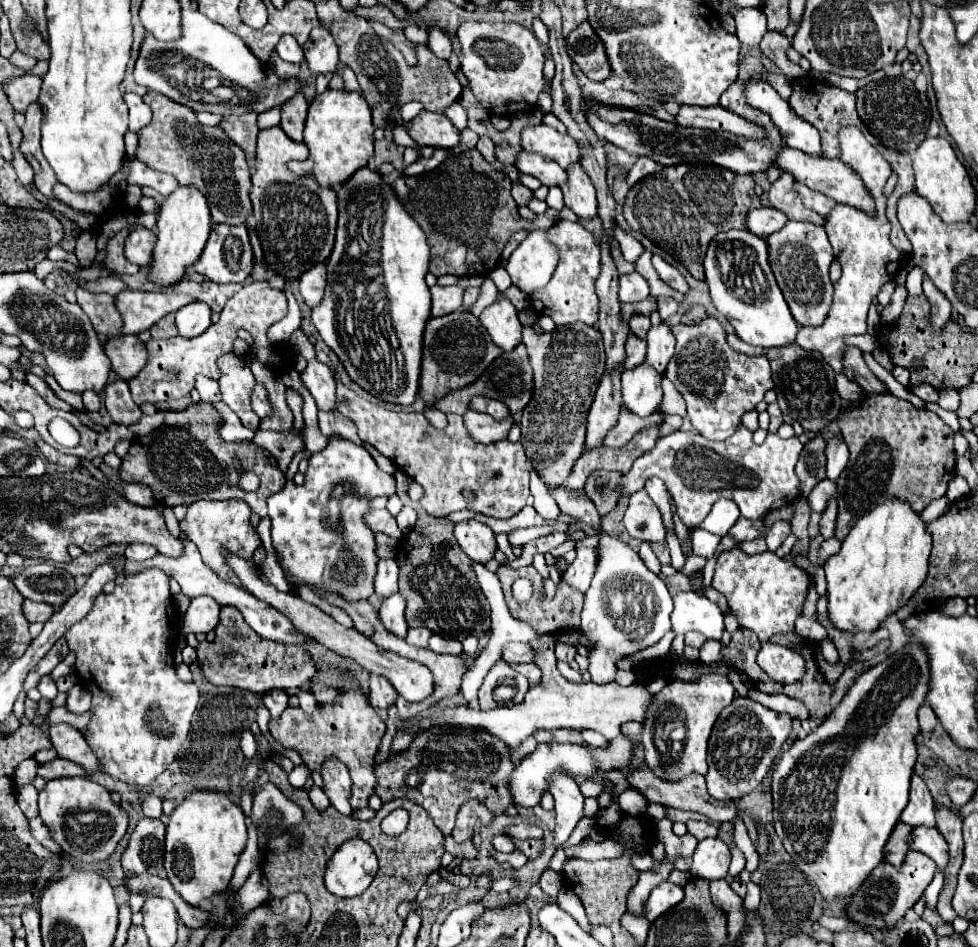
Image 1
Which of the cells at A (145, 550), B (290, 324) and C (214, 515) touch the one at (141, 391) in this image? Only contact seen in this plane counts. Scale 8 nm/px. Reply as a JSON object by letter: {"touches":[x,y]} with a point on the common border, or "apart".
{"A":"apart","B":{"touches":[278,320]},"C":"apart"}

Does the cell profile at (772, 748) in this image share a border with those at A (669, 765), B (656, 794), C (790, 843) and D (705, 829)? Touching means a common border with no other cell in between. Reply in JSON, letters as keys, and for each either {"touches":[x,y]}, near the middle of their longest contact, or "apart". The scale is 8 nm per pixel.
{"A":{"touches":[711,731]},"B":{"touches":[711,795]},"C":{"touches":[778,757]},"D":"apart"}

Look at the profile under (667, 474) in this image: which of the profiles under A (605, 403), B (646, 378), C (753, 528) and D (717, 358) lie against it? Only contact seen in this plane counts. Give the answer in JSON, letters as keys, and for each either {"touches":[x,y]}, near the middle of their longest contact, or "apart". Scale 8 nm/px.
{"A":"apart","B":"apart","C":{"touches":[749,518]},"D":{"touches":[713,439]}}

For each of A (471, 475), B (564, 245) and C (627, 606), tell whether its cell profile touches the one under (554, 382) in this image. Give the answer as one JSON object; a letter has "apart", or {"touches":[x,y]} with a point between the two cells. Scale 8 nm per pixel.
{"A":{"touches":[525,455]},"B":{"touches":[577,321]},"C":{"touches":[556,486]}}

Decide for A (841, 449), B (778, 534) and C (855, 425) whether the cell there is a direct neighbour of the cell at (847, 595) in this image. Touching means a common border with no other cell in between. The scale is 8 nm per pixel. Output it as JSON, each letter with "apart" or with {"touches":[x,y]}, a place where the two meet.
{"A":"apart","B":"apart","C":{"touches":[879,505]}}

